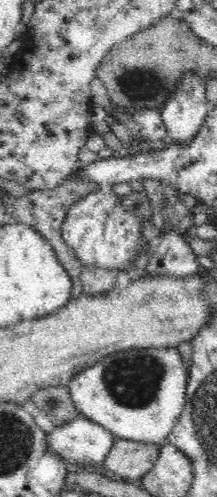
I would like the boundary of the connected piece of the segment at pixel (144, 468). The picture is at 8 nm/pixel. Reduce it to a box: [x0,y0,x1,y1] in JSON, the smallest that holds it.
[103,437,162,480]

